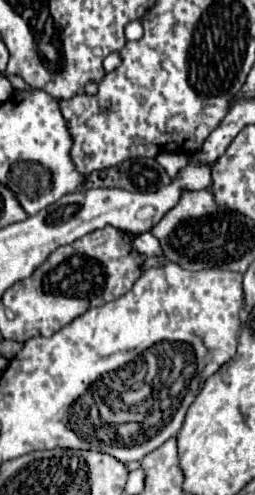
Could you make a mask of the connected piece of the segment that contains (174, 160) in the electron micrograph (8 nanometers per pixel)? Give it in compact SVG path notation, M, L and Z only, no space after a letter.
M162 152L158 158L158 164L168 172L168 176L174 180L174 176L178 176L178 172L186 166L186 156L178 154L178 152Z

